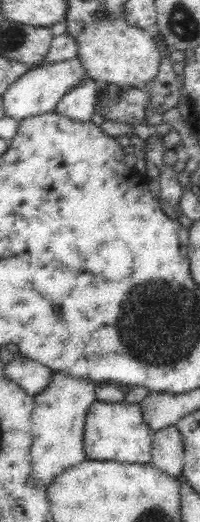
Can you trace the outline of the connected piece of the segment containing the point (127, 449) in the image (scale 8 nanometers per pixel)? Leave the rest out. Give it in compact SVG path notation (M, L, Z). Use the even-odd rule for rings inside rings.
M96 399L87 407L84 418L83 450L87 459L145 464L149 463L152 457L152 433L143 420L138 404L124 400L104 402Z

